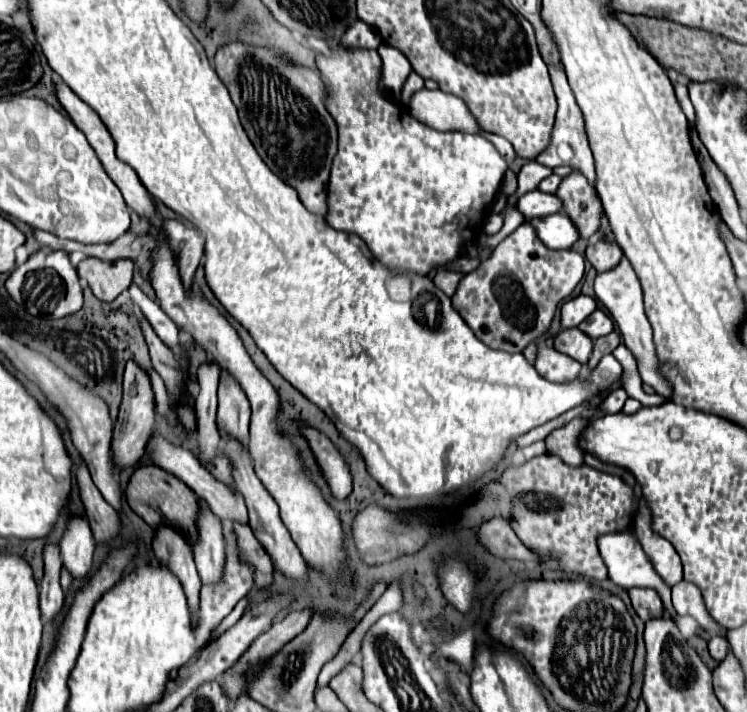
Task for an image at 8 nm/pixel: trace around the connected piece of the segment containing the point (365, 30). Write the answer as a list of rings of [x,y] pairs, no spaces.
[[[357,20],[341,38],[343,48],[365,48],[365,50],[375,50],[381,44],[381,36],[375,28],[367,26],[365,22]]]

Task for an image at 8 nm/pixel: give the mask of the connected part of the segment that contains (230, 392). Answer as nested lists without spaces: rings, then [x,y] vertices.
[[[223,368],[219,380],[219,410],[217,410],[219,430],[225,430],[229,436],[235,436],[239,442],[243,442],[249,436],[249,416],[251,406],[243,388],[239,388],[239,382],[231,378],[231,372],[227,372],[227,368]]]

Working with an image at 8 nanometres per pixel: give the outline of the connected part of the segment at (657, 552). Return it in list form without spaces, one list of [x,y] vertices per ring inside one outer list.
[[[641,504],[641,508],[639,508],[635,530],[637,530],[637,536],[641,540],[643,550],[649,554],[655,570],[667,582],[667,586],[675,586],[677,582],[681,582],[683,580],[683,568],[681,568],[679,554],[675,552],[671,542],[663,540],[661,536],[657,536],[651,530],[651,526],[649,526],[649,510],[645,508],[645,504]]]

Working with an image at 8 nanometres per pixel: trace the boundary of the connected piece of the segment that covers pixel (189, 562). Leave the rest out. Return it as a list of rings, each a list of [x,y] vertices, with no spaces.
[[[159,526],[151,540],[151,548],[153,548],[157,560],[167,564],[169,570],[181,580],[191,610],[197,610],[201,580],[195,570],[191,544],[187,544],[187,540],[183,540],[183,536],[179,536],[179,532],[171,532],[171,528]]]

